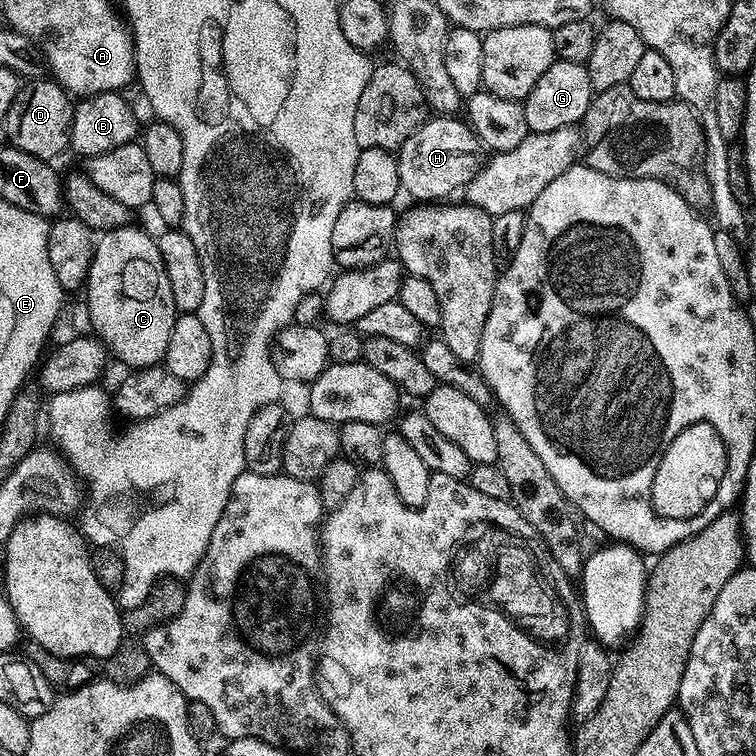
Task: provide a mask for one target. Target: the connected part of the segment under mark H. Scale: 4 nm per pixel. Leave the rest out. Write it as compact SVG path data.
M432 118L436 120L425 119L420 125L416 132L412 136L406 138L404 144L398 149L398 174L400 175L400 187L405 193L409 192L416 200L438 200L434 202L440 202L443 196L448 196L451 192L459 193L463 189L465 184L471 182L476 177L476 173L480 171L482 167L482 145L479 140L476 139L476 135L472 132L471 128L468 127L467 123L460 118Z

